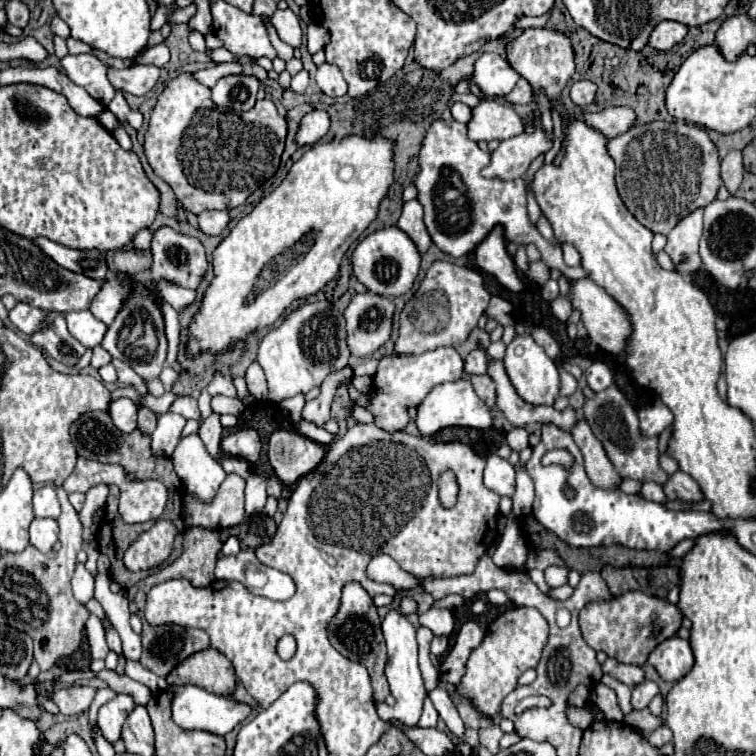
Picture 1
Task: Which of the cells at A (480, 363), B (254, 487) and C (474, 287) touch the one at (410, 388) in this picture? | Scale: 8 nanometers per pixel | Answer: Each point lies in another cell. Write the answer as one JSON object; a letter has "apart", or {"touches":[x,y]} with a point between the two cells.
{"A":{"touches":[463,368]},"B":"apart","C":{"touches":[424,352]}}

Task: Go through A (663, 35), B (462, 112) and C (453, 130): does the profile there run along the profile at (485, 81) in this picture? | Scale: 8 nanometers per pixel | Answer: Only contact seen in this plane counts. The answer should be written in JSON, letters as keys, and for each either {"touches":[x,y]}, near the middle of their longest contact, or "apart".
{"A":"apart","B":"apart","C":"apart"}

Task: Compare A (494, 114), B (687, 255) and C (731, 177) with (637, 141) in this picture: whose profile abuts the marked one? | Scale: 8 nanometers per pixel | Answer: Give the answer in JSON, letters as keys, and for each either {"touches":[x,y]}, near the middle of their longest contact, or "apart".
{"A":"apart","B":{"touches":[682,218]},"C":{"touches":[720,172]}}

